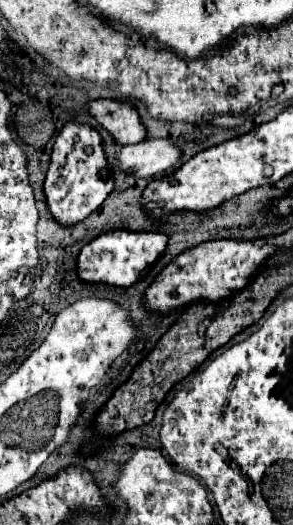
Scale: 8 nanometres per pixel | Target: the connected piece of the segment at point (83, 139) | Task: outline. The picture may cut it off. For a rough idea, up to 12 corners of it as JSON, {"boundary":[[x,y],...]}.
{"boundary":[[63,127],[43,191],[53,219],[81,223],[113,191],[101,137]]}

